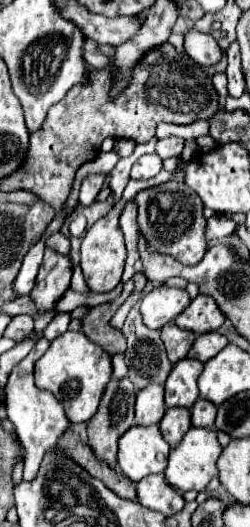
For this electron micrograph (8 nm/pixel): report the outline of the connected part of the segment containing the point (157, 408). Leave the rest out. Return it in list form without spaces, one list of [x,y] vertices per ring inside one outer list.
[[[147,385],[137,393],[135,423],[137,425],[159,425],[167,407],[163,401],[163,385]]]

